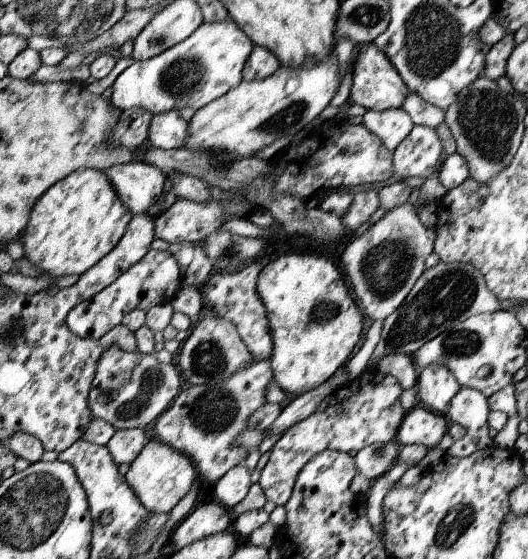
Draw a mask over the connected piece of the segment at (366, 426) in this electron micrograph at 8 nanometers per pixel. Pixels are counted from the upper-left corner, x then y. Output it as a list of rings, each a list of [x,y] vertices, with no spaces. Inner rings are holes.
[[[378,361],[369,363],[358,377],[336,387],[333,393],[319,403],[314,413],[293,425],[273,445],[269,461],[257,484],[265,494],[267,502],[272,502],[276,507],[285,506],[301,469],[317,453],[336,450],[354,454],[369,445],[394,440],[407,413],[399,400],[404,390],[395,377],[380,374],[377,363]]]

